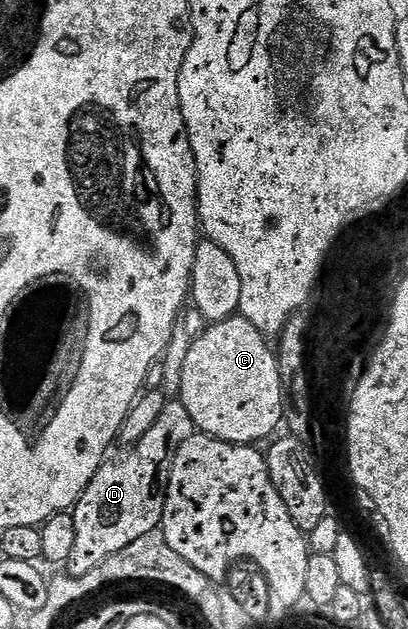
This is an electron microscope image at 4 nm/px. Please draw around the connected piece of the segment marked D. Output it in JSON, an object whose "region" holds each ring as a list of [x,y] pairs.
{"region":[[[166,401],[163,412],[159,412],[159,420],[143,440],[128,447],[122,458],[102,462],[99,472],[95,472],[91,484],[87,484],[71,511],[75,520],[75,549],[67,563],[70,575],[79,577],[99,568],[103,560],[115,556],[115,552],[123,552],[127,544],[135,544],[139,536],[152,534],[160,527],[165,499],[162,491],[157,491],[157,477],[160,474],[162,477],[175,453],[169,441],[174,438],[174,443],[186,442],[194,432],[192,414],[183,403]]]}

